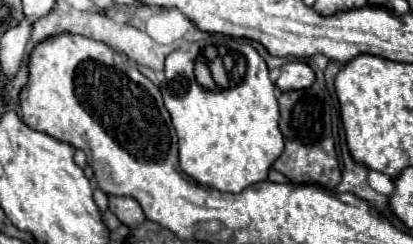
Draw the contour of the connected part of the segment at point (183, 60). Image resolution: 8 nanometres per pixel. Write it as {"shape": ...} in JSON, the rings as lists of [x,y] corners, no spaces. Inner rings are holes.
{"shape":[[[216,34],[208,40],[194,42],[188,52],[174,50],[166,58],[164,72],[166,80],[160,84],[160,92],[178,134],[182,172],[198,184],[232,194],[266,180],[268,170],[284,150],[284,140],[278,128],[276,86],[268,78],[264,58],[250,44]],[[208,44],[212,52],[226,54],[224,66],[230,88],[204,90],[194,80],[194,60]]]}

